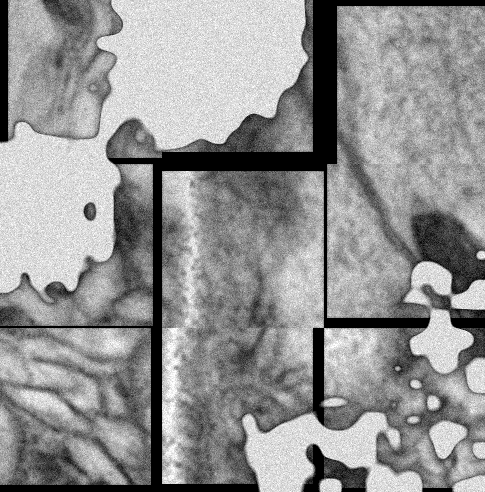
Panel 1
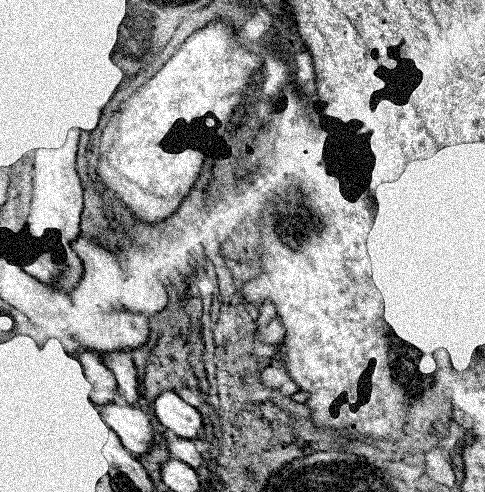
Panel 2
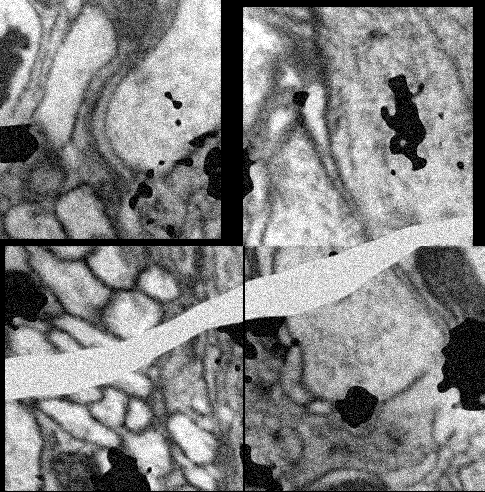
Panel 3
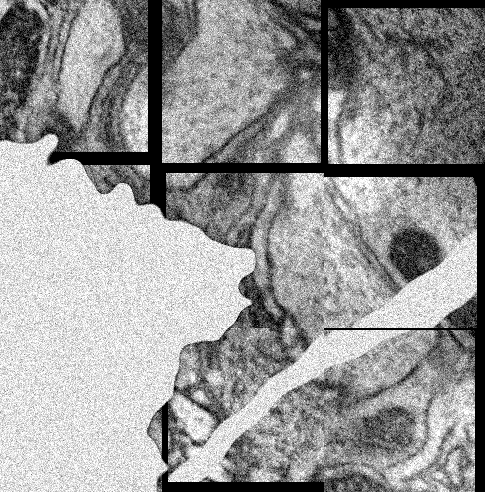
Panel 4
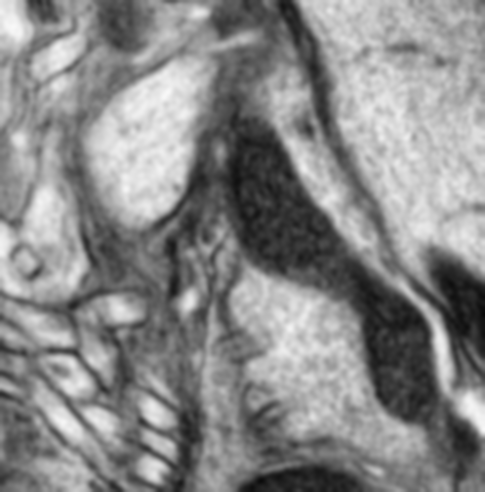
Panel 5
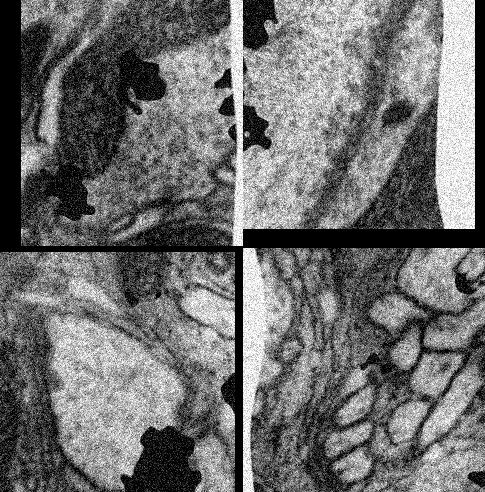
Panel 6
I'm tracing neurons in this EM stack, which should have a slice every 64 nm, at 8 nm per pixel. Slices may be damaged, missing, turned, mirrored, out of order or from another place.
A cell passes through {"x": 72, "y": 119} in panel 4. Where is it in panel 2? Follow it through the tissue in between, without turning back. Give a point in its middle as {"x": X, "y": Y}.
{"x": 54, "y": 221}

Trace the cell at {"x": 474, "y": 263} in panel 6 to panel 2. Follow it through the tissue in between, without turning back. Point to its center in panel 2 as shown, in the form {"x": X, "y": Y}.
{"x": 48, "y": 269}

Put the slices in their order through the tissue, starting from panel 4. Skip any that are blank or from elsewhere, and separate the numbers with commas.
4, 3, 1, 2, 5, 6

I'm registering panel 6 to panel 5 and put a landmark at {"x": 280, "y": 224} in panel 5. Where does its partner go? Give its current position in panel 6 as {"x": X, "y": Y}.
{"x": 416, "y": 209}

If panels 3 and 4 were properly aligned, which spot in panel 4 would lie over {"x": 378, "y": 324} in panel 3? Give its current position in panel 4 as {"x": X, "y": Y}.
{"x": 348, "y": 305}

